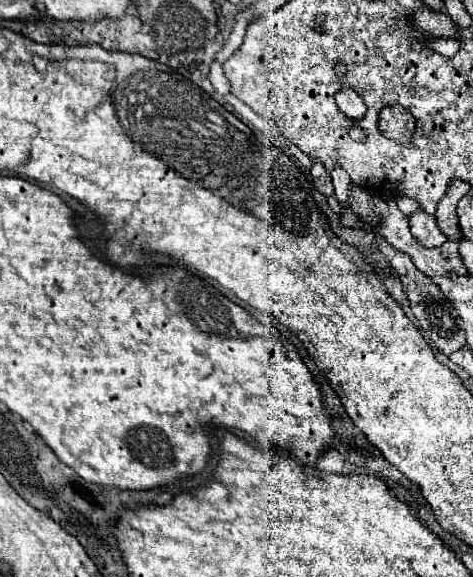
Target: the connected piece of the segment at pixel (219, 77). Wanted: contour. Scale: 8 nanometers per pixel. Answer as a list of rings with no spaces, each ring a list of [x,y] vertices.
[[[213,62],[211,64],[211,74],[209,74],[209,78],[211,78],[211,84],[213,84],[213,88],[219,92],[219,94],[229,94],[231,92],[231,82],[229,82],[229,78],[225,76],[225,72],[223,72],[223,68],[221,68],[221,62]]]

